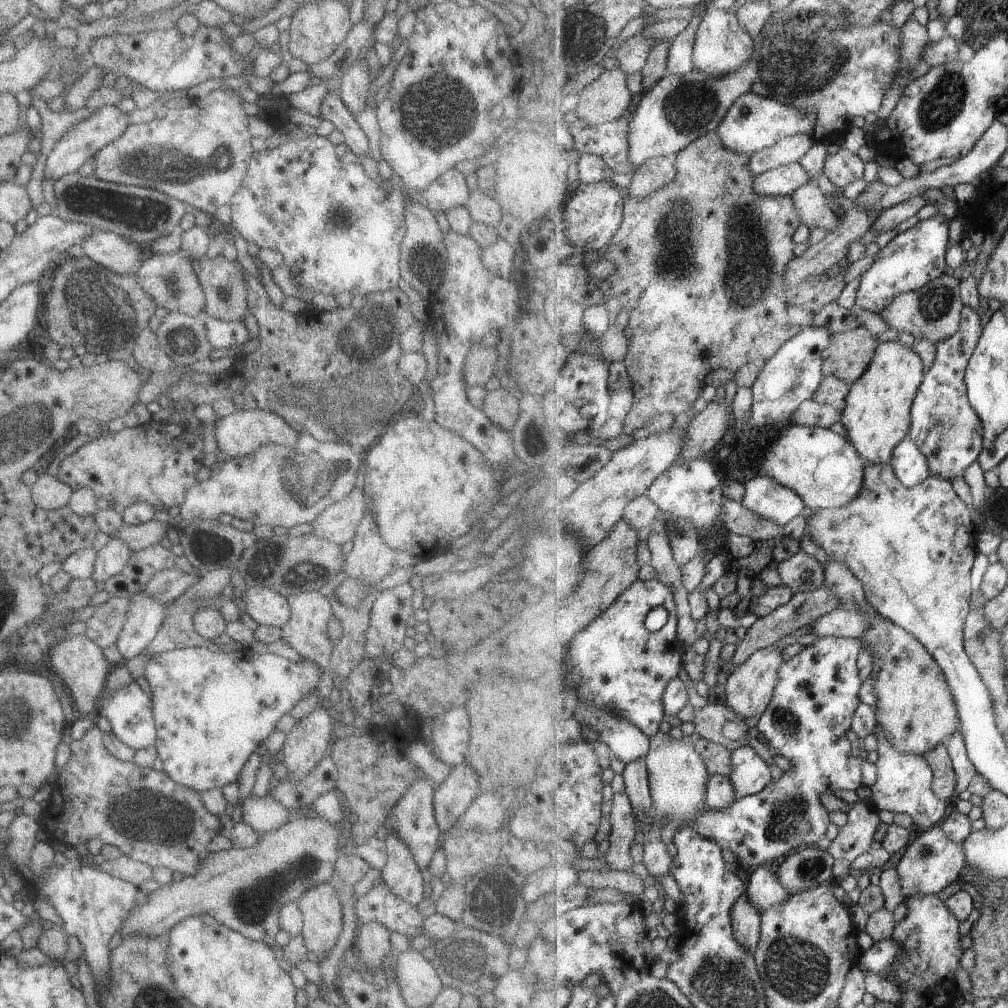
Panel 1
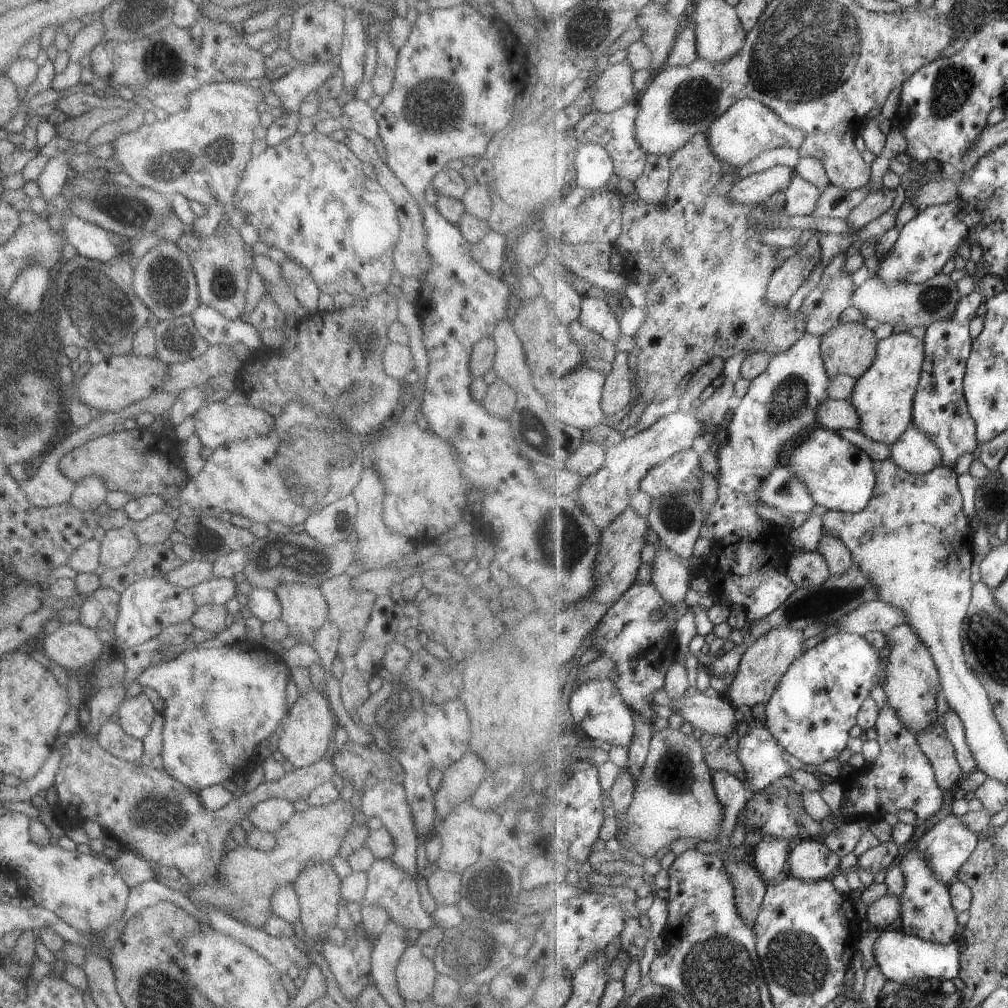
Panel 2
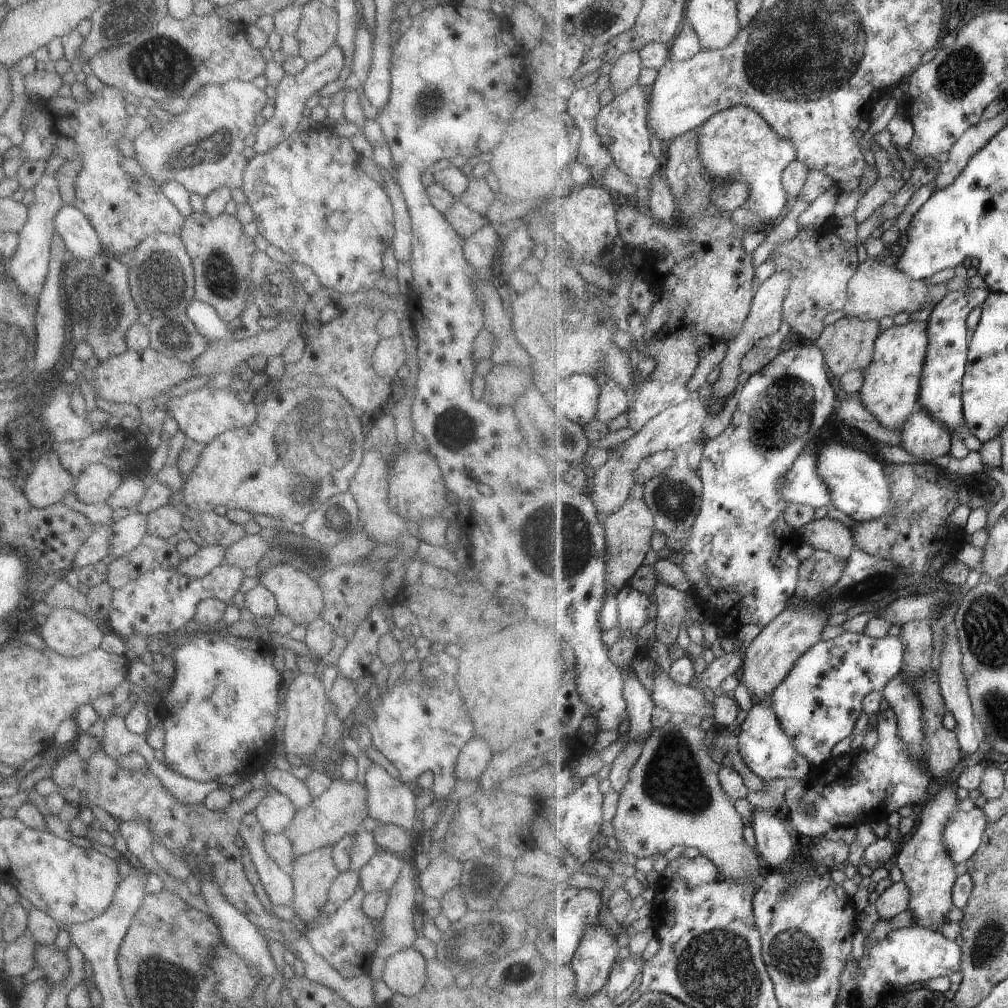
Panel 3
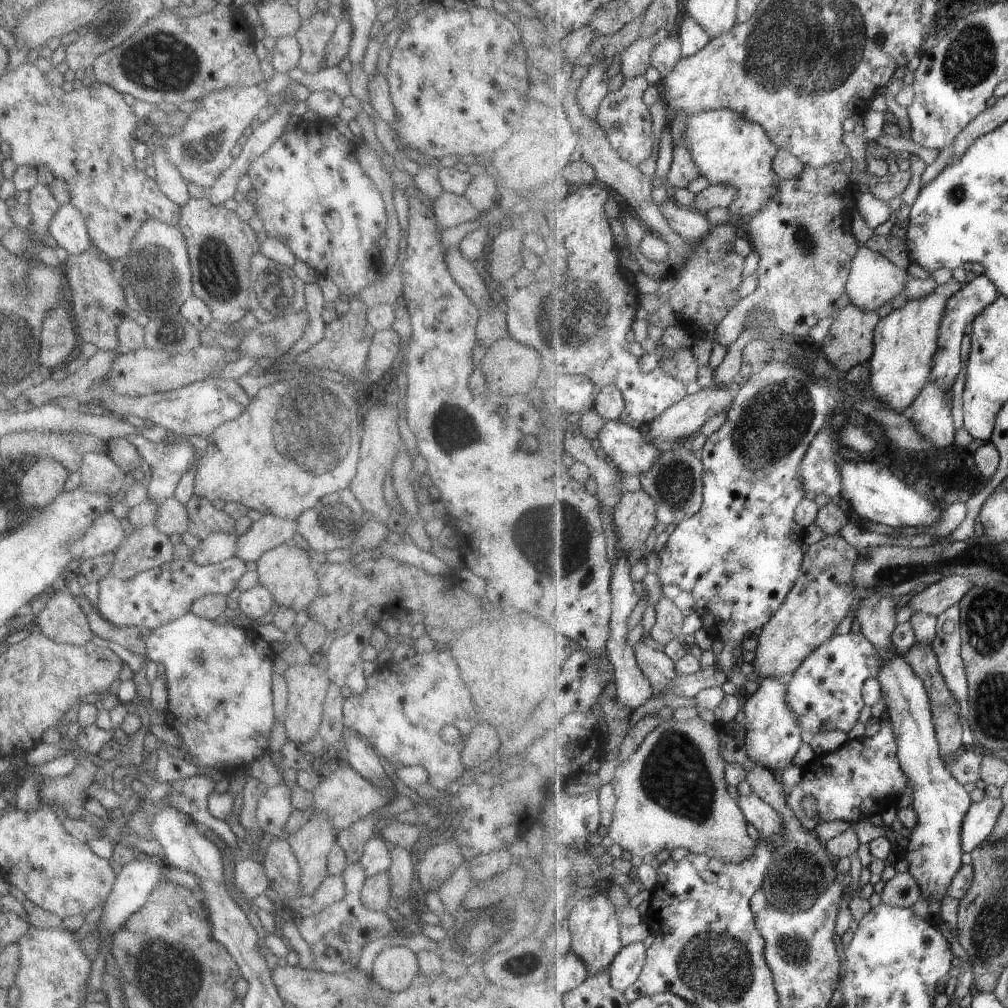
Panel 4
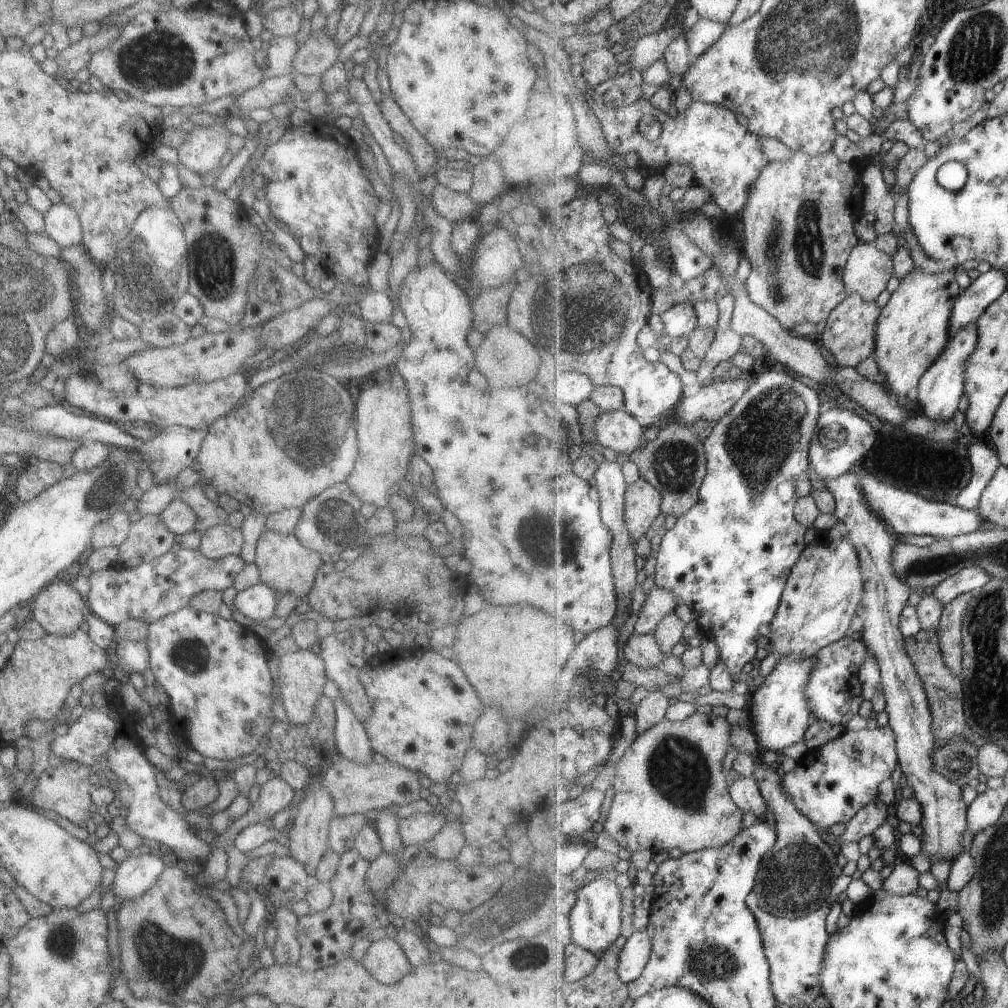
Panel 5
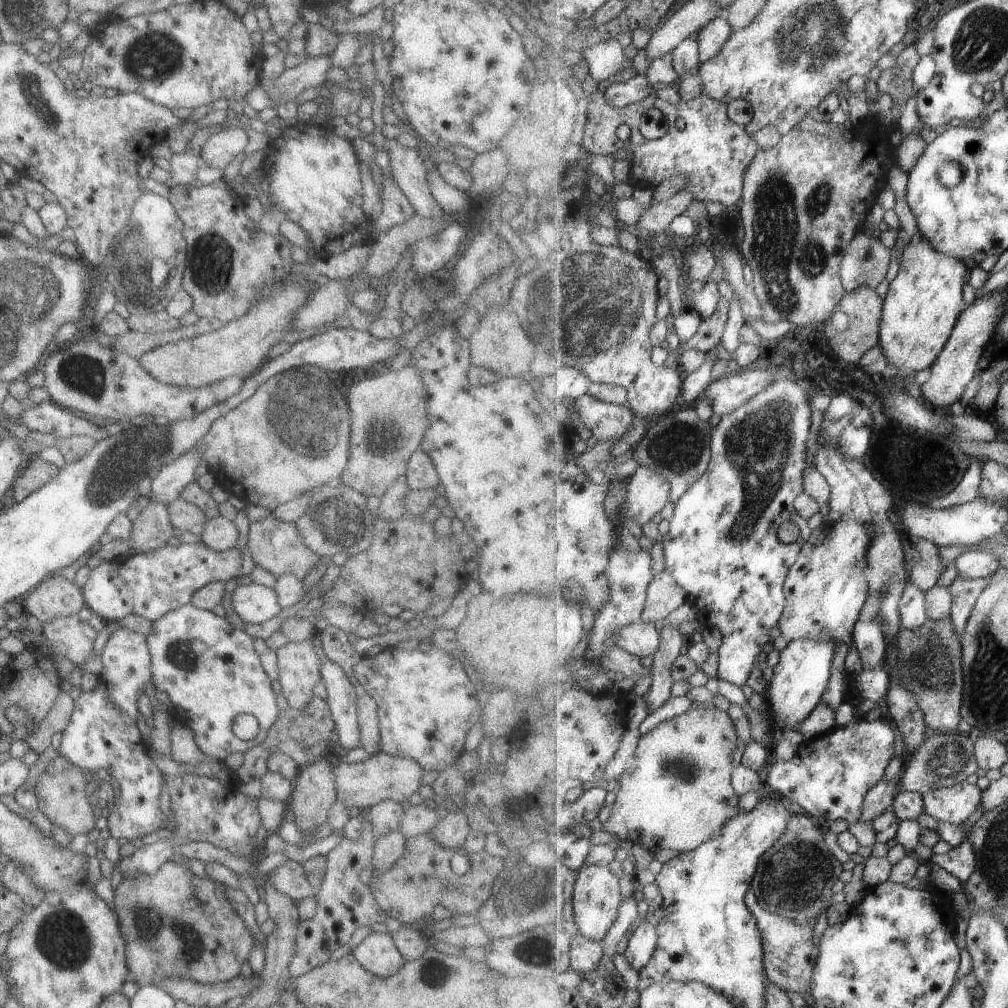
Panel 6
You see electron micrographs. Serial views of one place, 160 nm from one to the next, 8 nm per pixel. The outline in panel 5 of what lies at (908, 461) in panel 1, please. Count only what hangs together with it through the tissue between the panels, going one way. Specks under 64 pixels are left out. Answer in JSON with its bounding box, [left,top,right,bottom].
[918,323,979,423]

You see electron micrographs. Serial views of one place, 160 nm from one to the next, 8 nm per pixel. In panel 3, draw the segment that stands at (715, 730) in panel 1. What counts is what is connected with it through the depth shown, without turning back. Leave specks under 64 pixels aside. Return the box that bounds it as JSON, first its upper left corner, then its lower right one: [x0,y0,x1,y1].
[652,665,714,719]

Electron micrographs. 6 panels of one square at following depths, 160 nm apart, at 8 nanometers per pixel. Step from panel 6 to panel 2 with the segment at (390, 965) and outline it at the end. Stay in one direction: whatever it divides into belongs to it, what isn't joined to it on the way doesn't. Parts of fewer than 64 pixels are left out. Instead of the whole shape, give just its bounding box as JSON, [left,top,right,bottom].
[394,945,436,1001]

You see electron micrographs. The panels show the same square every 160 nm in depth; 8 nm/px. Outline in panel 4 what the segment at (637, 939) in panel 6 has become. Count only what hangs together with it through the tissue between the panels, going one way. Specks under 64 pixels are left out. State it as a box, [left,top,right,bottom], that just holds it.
[609,934,648,993]

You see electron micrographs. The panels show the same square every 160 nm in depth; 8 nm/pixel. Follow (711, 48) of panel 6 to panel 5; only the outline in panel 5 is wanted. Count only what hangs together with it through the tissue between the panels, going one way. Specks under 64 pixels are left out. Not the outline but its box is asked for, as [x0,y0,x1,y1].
[685,18,727,57]

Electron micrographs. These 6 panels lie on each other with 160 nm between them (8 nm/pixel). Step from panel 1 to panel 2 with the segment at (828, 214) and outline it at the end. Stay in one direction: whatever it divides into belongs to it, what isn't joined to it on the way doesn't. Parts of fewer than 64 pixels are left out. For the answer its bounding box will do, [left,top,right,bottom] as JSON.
[784,172,821,217]

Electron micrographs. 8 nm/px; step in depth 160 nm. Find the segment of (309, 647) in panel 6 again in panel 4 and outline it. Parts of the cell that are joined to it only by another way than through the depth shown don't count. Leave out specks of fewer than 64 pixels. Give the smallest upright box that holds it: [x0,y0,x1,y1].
[282,663,329,744]

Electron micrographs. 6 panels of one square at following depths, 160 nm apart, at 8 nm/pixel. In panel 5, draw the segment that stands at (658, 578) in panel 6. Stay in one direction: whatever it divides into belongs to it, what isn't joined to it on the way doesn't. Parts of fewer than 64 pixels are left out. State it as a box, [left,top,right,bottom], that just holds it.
[634,586,678,635]

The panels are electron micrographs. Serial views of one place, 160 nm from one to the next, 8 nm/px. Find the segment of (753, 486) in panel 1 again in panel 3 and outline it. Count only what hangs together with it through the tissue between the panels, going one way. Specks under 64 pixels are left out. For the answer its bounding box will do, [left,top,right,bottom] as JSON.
[777,453,832,510]

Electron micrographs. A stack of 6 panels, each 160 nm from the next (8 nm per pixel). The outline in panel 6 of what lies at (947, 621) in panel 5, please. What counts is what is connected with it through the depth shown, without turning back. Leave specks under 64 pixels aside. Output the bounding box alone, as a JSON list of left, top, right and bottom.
[947,570,989,636]

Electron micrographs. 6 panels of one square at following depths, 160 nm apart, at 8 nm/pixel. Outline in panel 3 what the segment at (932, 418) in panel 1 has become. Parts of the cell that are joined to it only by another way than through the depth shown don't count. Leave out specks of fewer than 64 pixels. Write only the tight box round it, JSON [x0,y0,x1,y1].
[919,289,991,439]

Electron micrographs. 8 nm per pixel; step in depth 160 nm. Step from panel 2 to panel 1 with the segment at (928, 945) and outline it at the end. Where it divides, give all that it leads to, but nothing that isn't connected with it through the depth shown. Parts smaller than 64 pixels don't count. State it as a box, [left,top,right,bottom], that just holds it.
[859,938,902,975]

